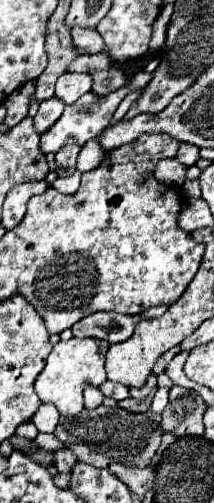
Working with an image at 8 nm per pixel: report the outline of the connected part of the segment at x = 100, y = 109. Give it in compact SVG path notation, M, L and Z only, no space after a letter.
M139 72L139 74L135 74L135 78L131 80L129 86L123 86L123 88L115 90L115 92L109 94L107 98L97 98L93 92L89 92L89 94L83 94L75 104L65 106L63 116L61 116L45 134L41 134L41 146L39 146L41 152L43 152L43 154L53 152L53 154L55 154L55 152L57 152L61 146L65 146L69 140L73 140L73 142L79 144L79 146L85 146L89 140L97 138L97 136L107 128L107 124L109 124L111 116L115 114L119 102L121 102L129 92L143 88L145 82L151 80L151 78L153 78L153 74L149 74L149 72Z

